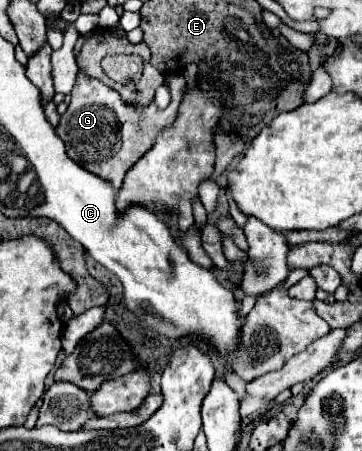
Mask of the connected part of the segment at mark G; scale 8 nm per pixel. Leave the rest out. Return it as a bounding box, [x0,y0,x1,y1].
[55,70,187,192]

